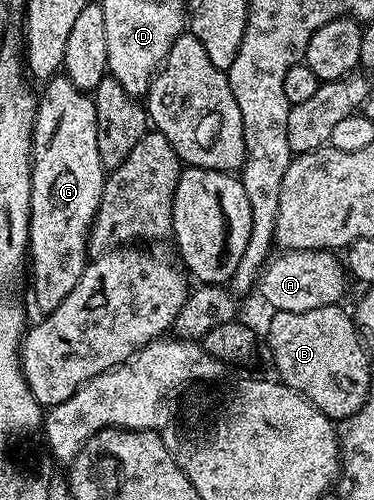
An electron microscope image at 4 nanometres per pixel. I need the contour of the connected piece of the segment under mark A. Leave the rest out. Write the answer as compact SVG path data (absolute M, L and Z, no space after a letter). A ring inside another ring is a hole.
M290 250L283 251L279 255L269 259L259 275L258 292L261 292L270 306L269 309L276 312L308 312L315 308L337 305L342 300L340 298L344 292L346 272L343 263L336 260L335 253L324 250Z

